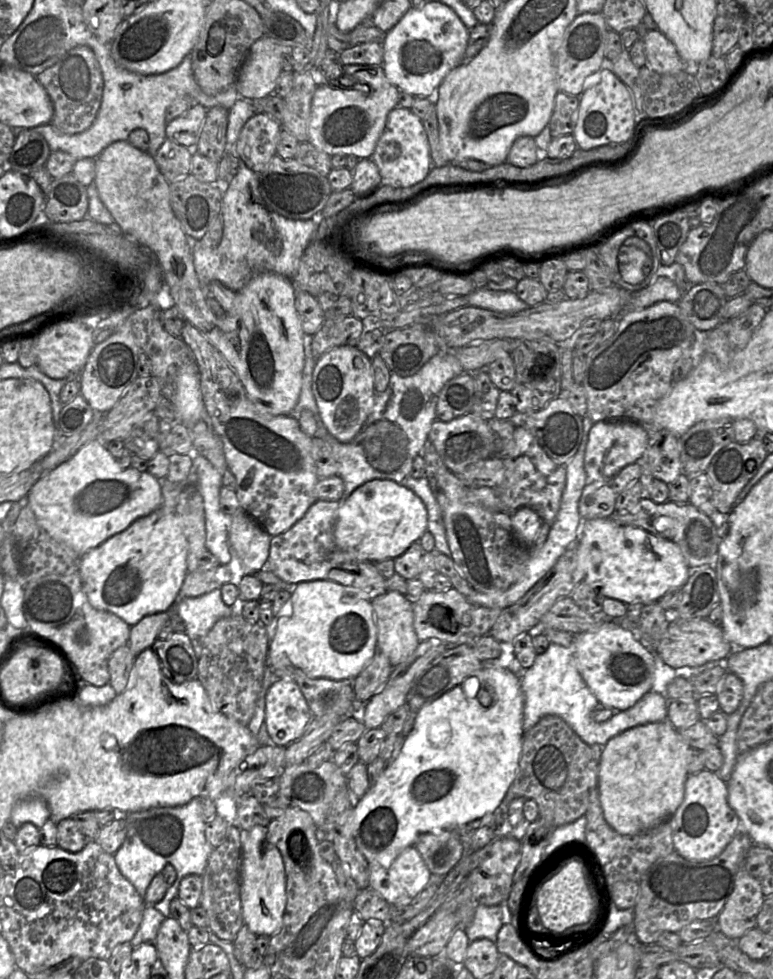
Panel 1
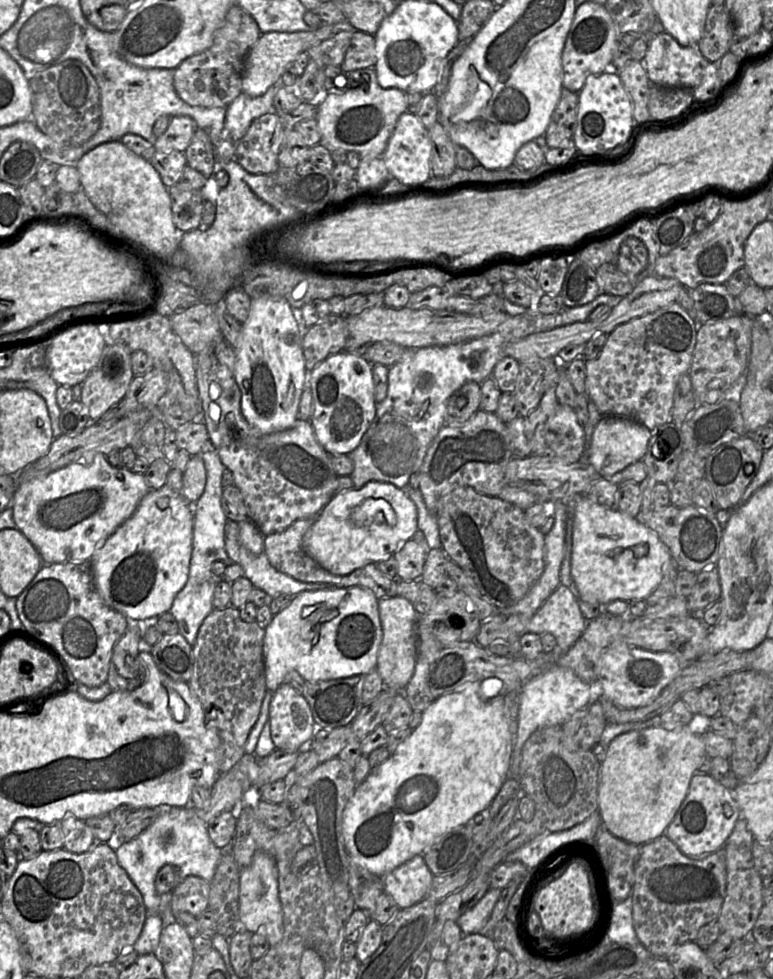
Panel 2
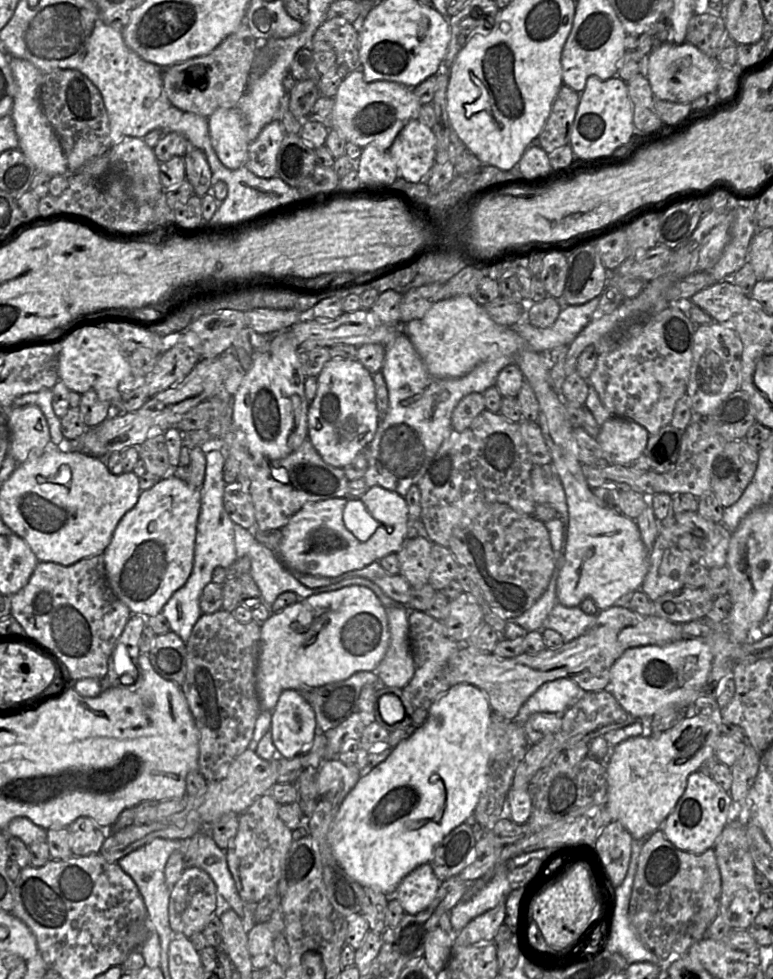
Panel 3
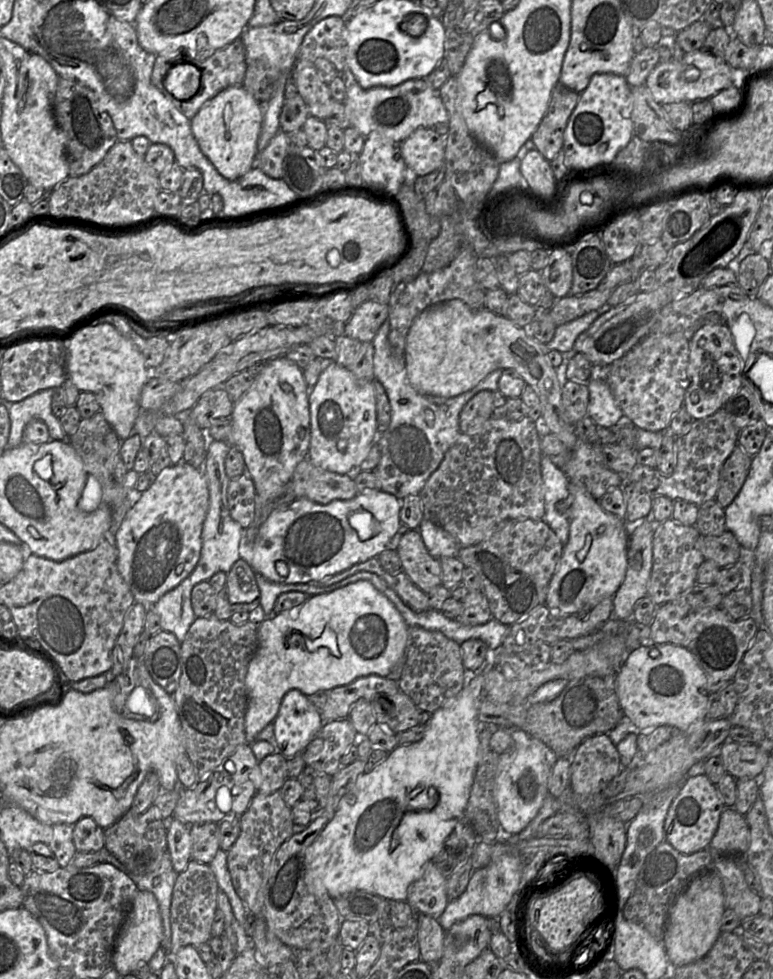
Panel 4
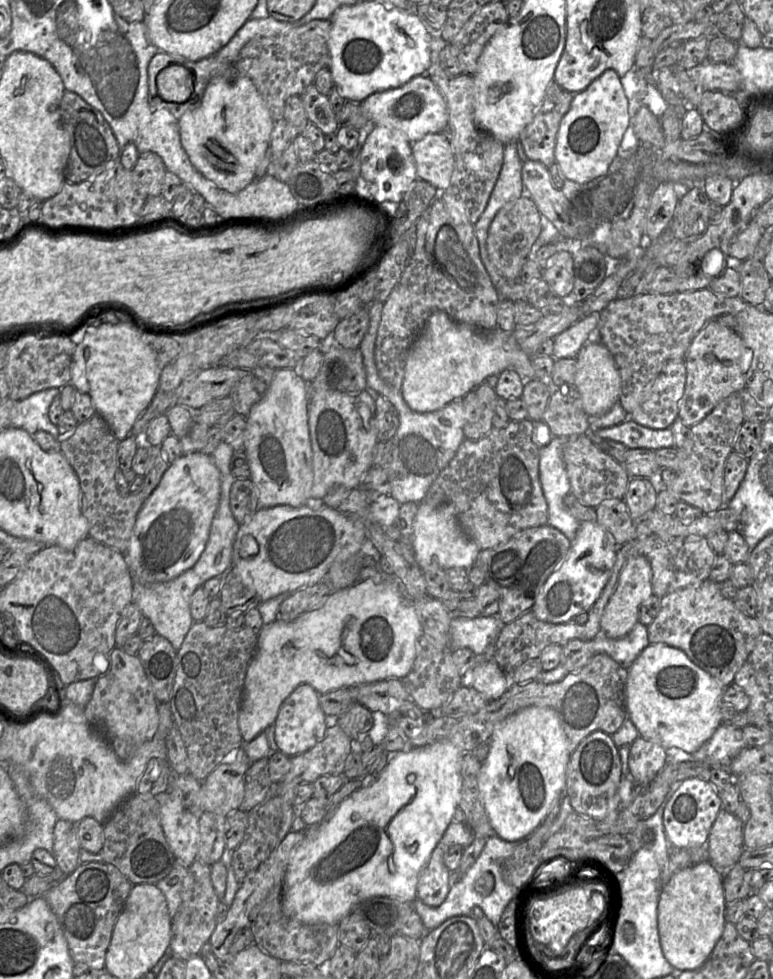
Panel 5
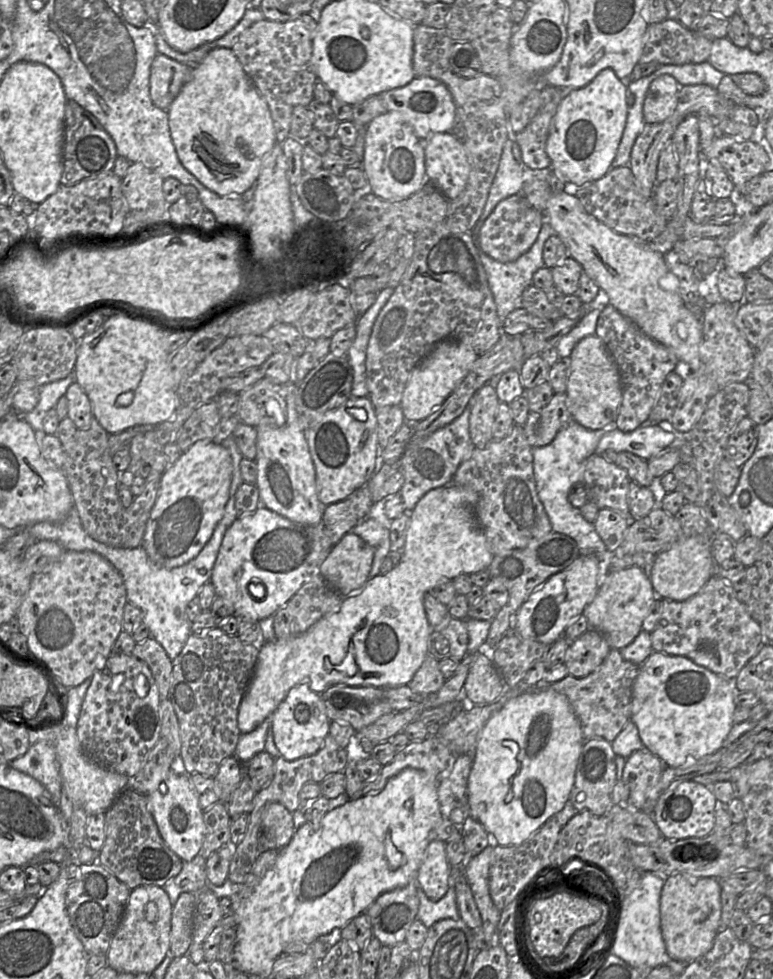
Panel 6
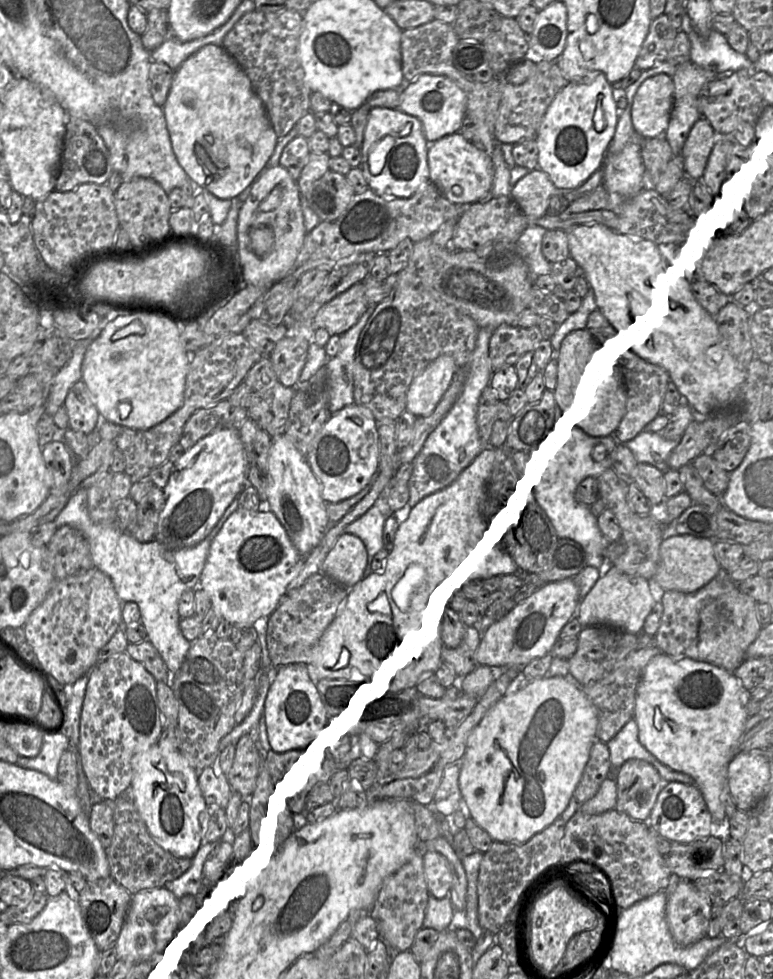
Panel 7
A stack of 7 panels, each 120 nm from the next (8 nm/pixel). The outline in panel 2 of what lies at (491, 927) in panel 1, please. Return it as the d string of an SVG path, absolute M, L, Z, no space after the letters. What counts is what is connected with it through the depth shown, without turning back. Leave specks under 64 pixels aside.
M490 888L473 908L457 919L456 923L463 936L481 933L485 929L501 891L502 889Z

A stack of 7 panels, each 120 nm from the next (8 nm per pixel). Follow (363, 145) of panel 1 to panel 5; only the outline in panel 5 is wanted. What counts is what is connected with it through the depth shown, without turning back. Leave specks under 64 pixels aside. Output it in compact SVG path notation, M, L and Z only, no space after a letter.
M426 74L412 78L401 87L373 93L361 106L371 123L401 131L410 143L428 133L443 132L449 123L446 101Z

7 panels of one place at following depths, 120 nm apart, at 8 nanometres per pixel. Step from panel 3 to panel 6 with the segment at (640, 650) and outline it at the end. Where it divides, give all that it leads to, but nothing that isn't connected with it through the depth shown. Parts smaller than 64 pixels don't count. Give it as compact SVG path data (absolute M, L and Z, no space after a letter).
M653 651L640 665L632 686L630 720L637 726L639 737L650 752L659 757L666 766L681 767L723 747L723 742L734 724L737 692L734 680L724 678L685 656Z

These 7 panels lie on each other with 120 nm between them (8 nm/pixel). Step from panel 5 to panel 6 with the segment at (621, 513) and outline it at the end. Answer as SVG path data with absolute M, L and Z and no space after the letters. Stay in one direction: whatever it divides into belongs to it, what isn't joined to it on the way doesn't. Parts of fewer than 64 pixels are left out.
M609 508L599 509L593 523L598 535L612 553L621 545L629 527L624 517Z

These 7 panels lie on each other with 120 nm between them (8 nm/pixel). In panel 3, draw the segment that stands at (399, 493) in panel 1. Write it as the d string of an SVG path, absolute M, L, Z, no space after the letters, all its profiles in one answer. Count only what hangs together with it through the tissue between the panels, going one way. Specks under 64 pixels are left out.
M373 486L360 496L305 504L281 528L278 556L292 572L336 577L396 554L407 538L407 530L408 507L404 497Z

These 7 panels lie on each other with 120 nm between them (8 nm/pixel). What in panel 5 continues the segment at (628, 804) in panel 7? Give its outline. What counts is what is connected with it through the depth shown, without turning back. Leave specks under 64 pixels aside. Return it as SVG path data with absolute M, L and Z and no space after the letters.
M640 736L630 745L628 768L635 785L647 785L666 762L667 751L655 742Z

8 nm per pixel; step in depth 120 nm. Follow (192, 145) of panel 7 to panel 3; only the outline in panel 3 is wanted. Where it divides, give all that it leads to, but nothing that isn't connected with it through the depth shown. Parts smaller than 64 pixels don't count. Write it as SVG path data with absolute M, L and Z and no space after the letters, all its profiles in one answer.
M218 108L208 117L211 144L230 170L244 165L250 144L245 119L238 108Z

